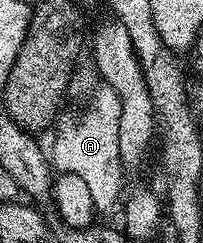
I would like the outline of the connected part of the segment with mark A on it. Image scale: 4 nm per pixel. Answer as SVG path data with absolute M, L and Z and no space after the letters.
M99 86L99 89L92 94L91 101L88 102L87 109L83 112L83 117L81 117L76 124L71 124L68 128L61 129L59 137L55 140L55 156L53 152L54 167L58 169L59 172L77 174L77 178L84 180L90 196L93 197L95 211L99 214L111 212L114 208L116 211L117 205L120 203L121 197L125 192L125 187L123 188L125 173L123 171L119 147L117 146L117 125L120 123L121 98L117 98L117 94L112 88Z

